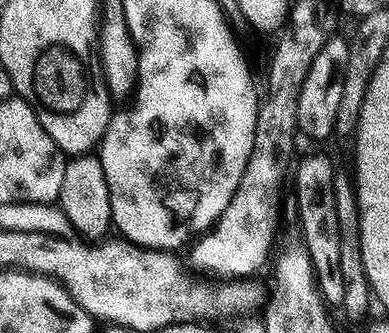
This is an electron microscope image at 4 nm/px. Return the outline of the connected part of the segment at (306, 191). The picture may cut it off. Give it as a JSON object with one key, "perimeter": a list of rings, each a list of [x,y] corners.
{"perimeter":[[[309,155],[297,167],[297,172],[292,172],[291,187],[297,190],[297,215],[301,218],[301,235],[305,252],[313,266],[313,278],[317,281],[317,290],[321,298],[330,308],[340,308],[343,301],[343,268],[339,257],[339,221],[335,213],[335,193],[333,192],[333,177],[335,168],[333,163],[325,155]]]}

